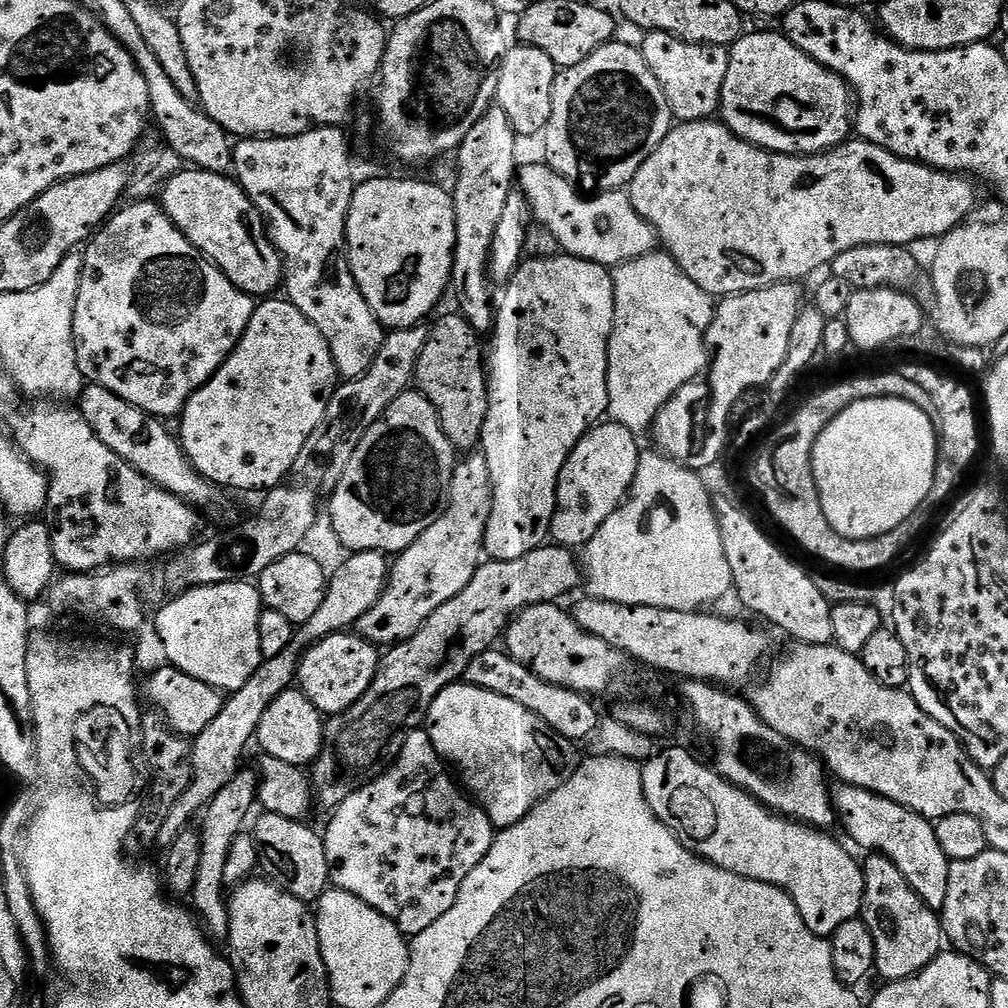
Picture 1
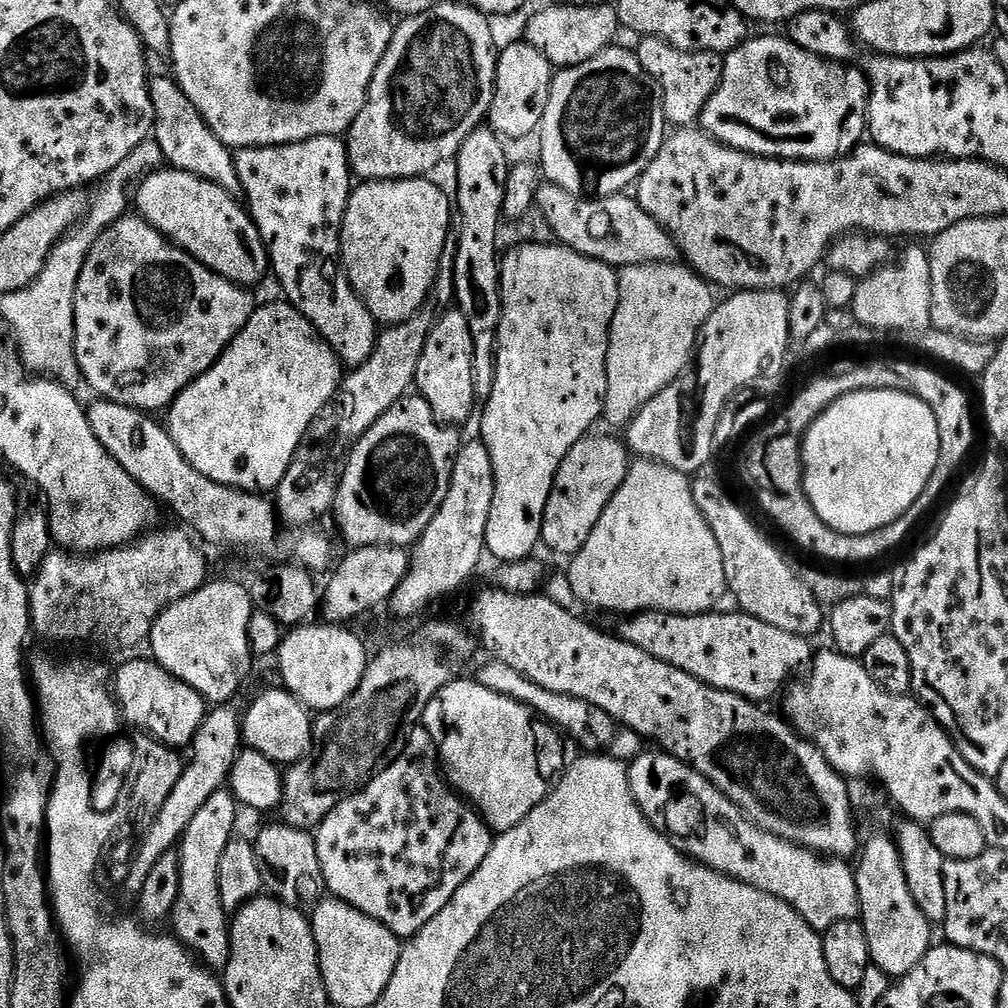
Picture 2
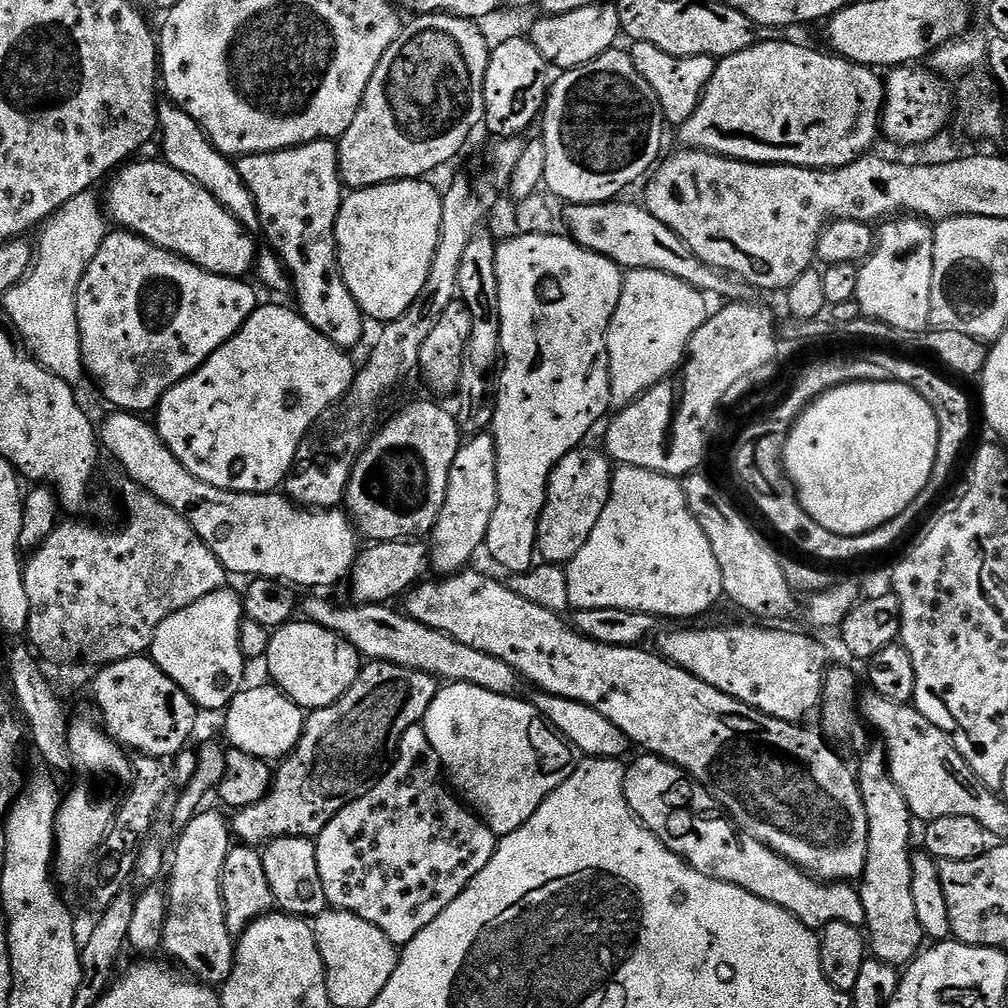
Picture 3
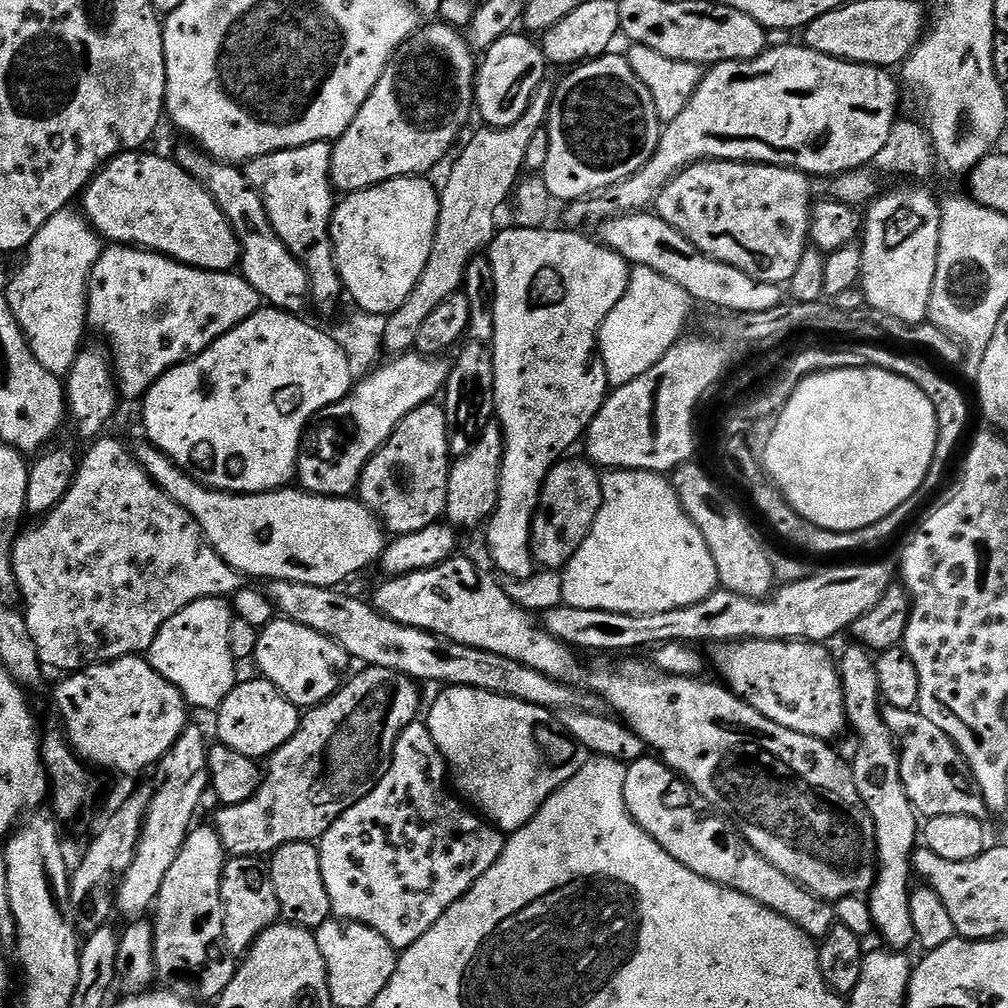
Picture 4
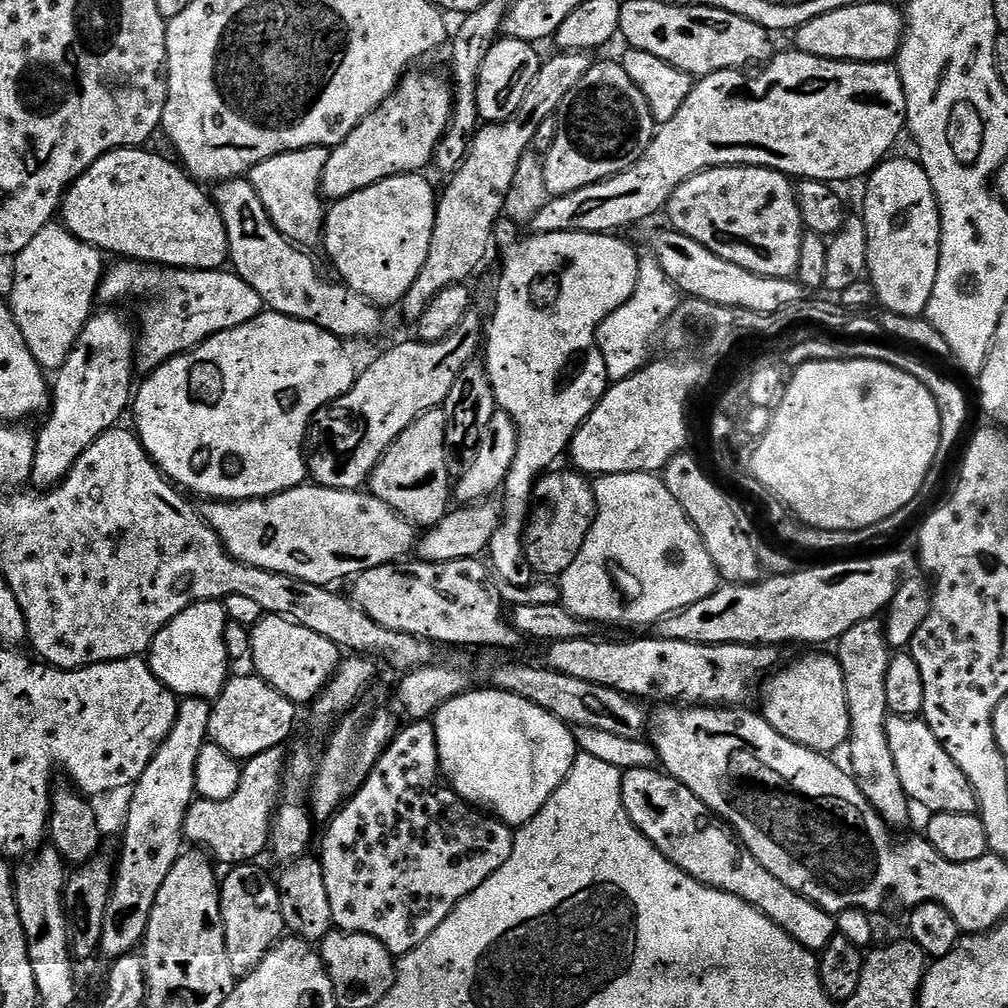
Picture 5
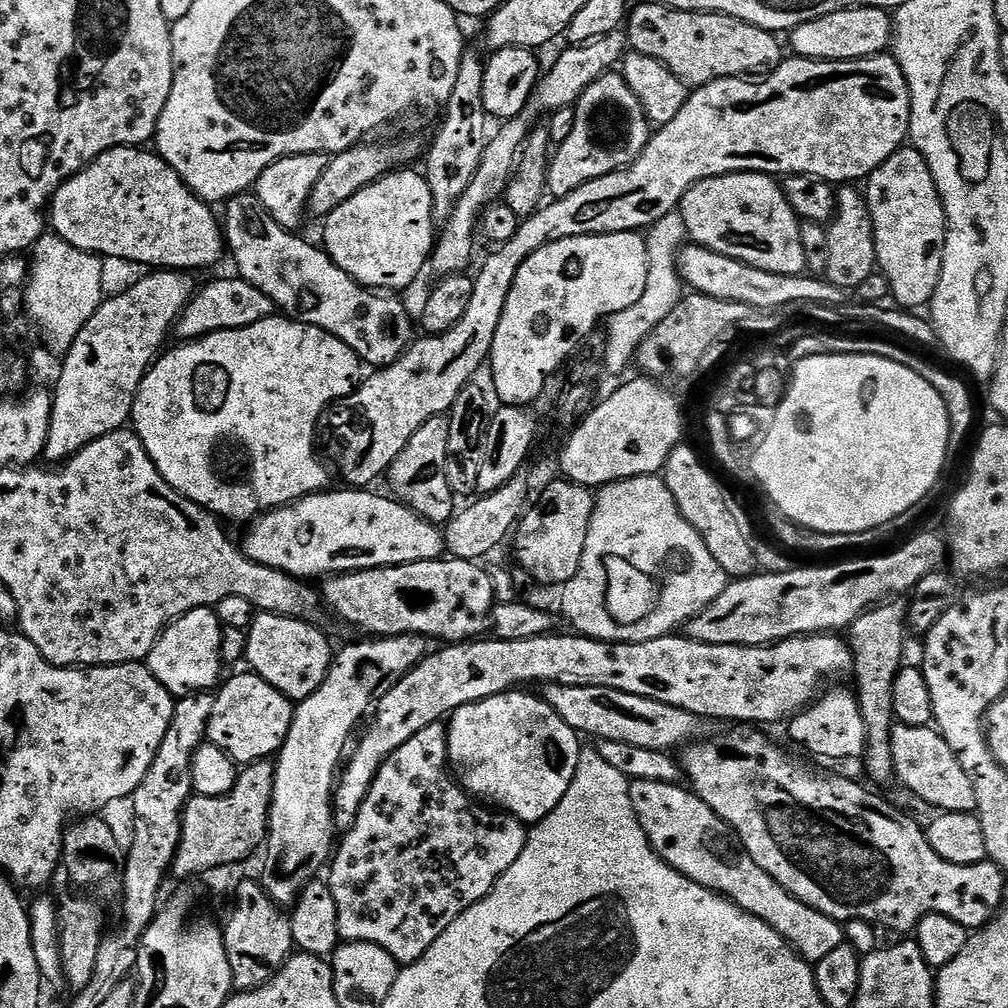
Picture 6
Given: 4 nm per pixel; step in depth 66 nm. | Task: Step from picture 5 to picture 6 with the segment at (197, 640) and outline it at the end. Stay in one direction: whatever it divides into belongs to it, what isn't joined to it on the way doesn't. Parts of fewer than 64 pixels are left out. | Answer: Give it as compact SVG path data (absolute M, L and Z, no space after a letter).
M195 608L172 621L150 650L146 666L162 682L164 689L173 694L187 694L212 690L221 683L220 647L224 628L212 608Z

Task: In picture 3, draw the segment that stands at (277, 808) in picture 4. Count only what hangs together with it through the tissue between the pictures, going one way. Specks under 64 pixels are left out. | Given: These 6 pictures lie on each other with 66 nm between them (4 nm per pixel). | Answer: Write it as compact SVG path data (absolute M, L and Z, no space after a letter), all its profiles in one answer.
M381 660L365 663L354 686L350 686L350 690L346 690L346 694L342 694L338 702L328 708L317 708L307 713L296 748L283 757L275 769L271 792L266 798L262 798L262 802L251 804L249 808L241 808L231 817L231 835L244 846L266 846L271 840L283 836L319 836L322 830L326 830L333 816L337 816L347 804L365 796L369 785L381 775L382 770L393 763L402 734L406 734L410 726L423 721L437 691L436 677L425 672L400 668L397 664Z

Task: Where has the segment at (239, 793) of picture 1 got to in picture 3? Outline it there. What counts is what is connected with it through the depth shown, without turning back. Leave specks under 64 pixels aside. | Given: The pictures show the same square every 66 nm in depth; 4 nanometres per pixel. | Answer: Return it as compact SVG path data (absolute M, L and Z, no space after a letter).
M201 810L189 824L179 829L180 841L176 844L176 853L170 856L170 872L172 877L166 880L168 894L168 917L164 923L163 951L173 956L171 959L189 977L209 986L223 986L230 978L232 967L236 961L236 946L230 930L226 930L226 914L220 893L222 878L222 862L226 862L228 849L233 847L234 840L230 835L230 820L223 811L207 812Z

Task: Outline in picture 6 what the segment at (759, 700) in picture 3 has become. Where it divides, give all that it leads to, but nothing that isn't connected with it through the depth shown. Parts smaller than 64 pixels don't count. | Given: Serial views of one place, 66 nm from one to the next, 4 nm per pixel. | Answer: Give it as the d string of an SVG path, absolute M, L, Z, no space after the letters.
M832 688L787 721L788 736L808 752L824 760L852 760L861 757L866 746L865 723L855 695L844 688Z

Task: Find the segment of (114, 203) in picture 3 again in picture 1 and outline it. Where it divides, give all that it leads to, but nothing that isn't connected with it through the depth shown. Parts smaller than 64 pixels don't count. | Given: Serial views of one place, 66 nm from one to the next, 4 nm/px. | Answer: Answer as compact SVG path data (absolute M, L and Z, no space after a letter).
M182 170L176 176L170 177L158 196L158 203L165 216L174 224L187 240L192 243L212 263L217 264L230 278L230 282L253 298L268 298L275 288L281 287L284 279L284 262L279 250L271 239L264 237L266 221L260 212L252 205L252 200L239 183L231 175L219 172L201 172L199 170Z

